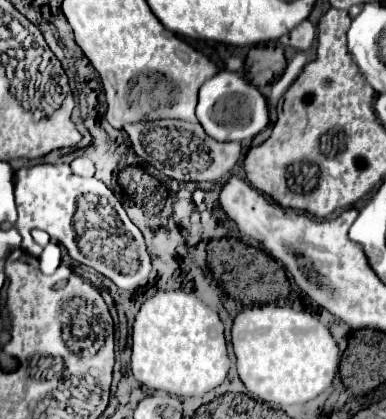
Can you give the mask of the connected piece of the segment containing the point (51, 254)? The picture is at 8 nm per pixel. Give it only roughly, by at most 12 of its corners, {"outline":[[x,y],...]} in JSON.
{"outline":[[48,243],[38,257],[40,270],[52,275],[60,265],[60,247]]}

